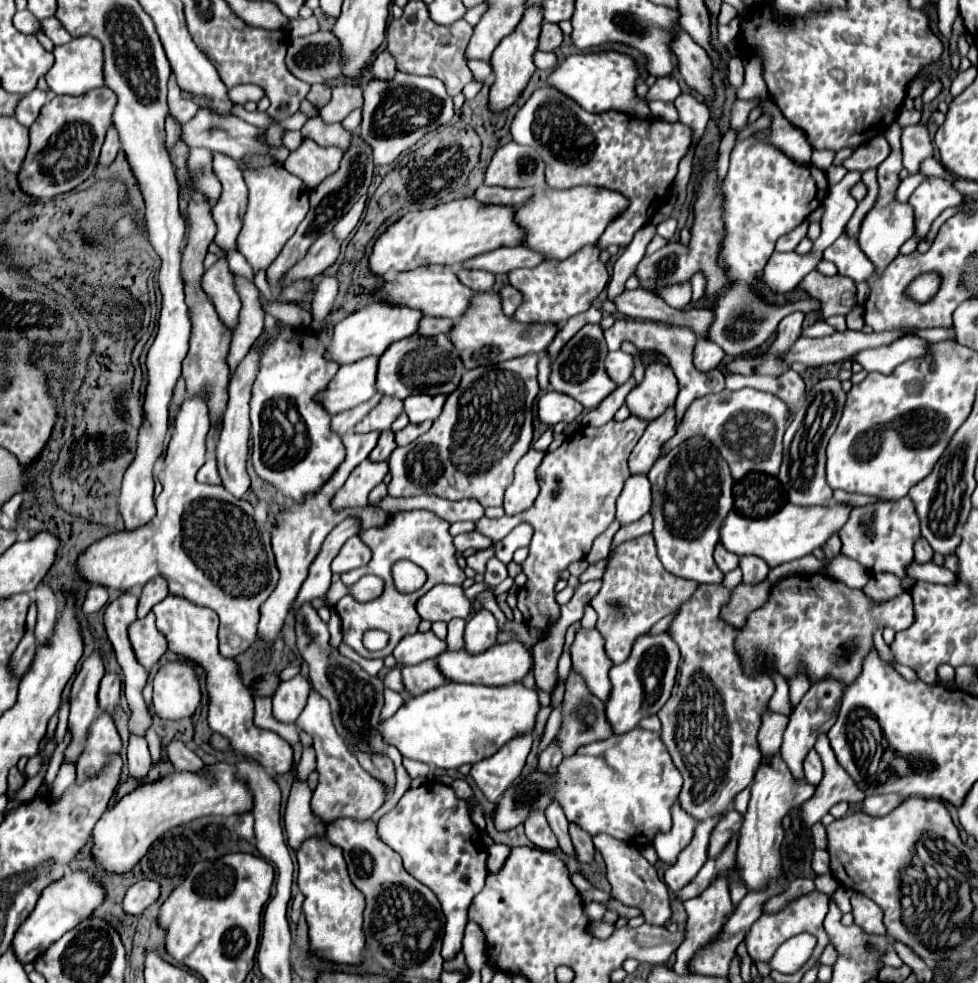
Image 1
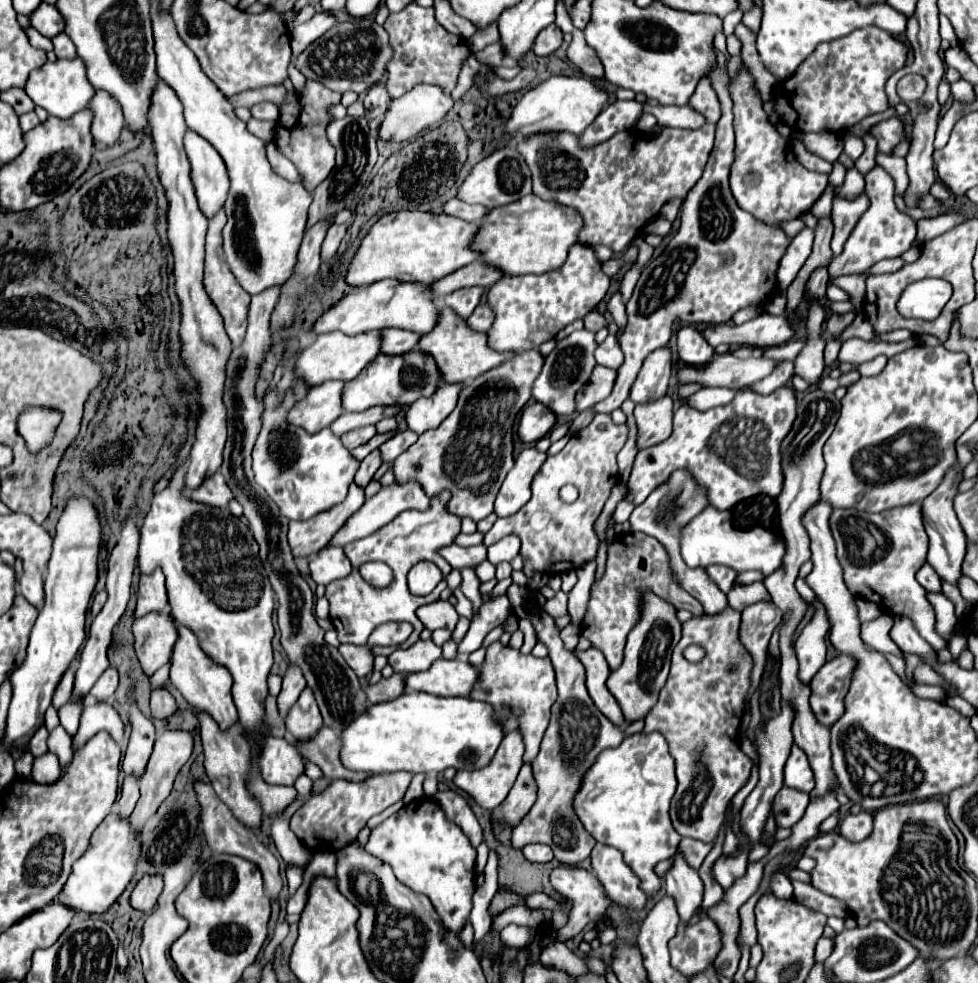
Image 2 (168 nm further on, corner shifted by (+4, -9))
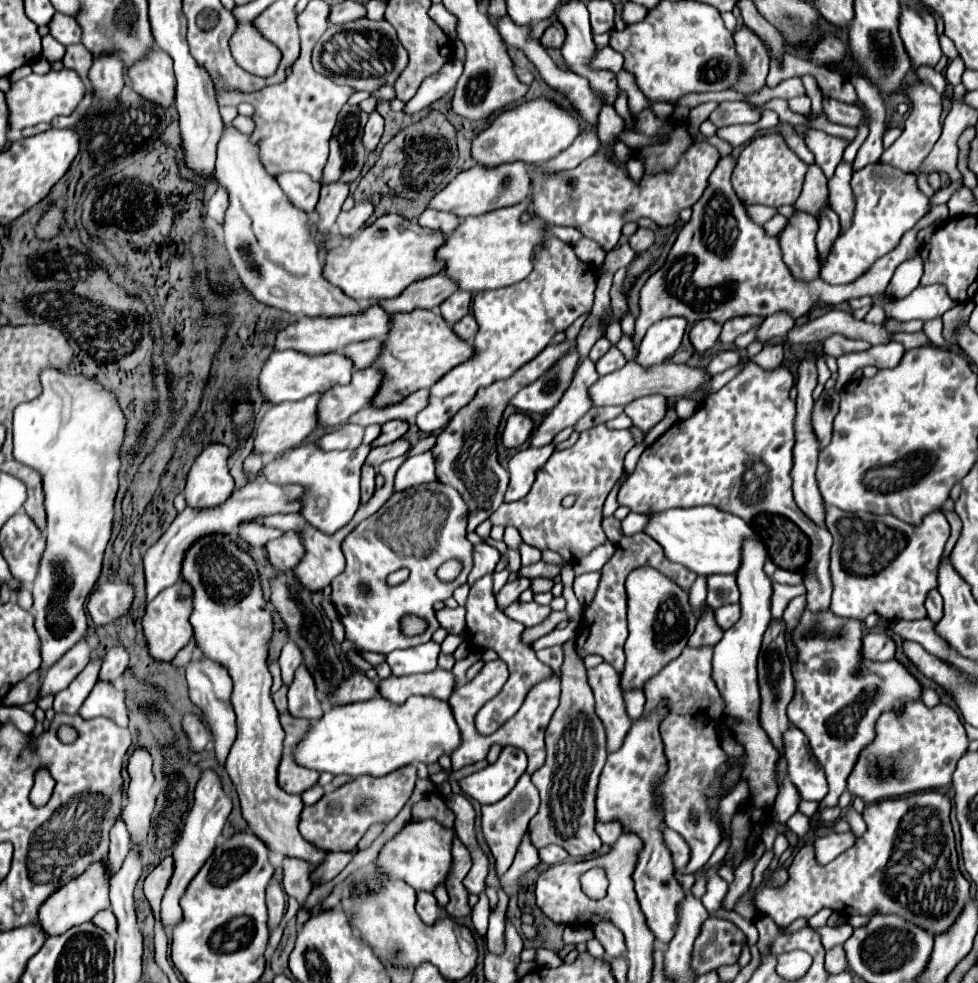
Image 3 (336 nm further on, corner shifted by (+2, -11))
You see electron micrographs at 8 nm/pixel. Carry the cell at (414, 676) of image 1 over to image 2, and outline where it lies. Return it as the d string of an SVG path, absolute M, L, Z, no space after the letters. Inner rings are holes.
M392 674L390 678L382 678L378 684L366 684L366 698L370 704L378 704L378 702L386 702L386 700L394 700L402 694L404 690L404 676L402 674Z

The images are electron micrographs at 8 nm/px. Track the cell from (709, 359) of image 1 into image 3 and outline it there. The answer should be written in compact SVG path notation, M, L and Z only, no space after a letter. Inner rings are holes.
M702 320L702 322L694 324L692 330L690 330L690 342L692 342L694 350L698 354L710 350L714 346L714 342L718 340L720 330L722 330L722 326L712 322L712 320Z

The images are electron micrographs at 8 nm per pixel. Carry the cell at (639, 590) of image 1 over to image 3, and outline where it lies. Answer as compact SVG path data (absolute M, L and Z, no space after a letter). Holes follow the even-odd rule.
M640 532L634 536L624 536L618 544L616 544L616 552L614 556L604 564L602 568L602 578L596 590L594 600L584 608L582 612L582 620L578 626L578 636L576 636L576 650L580 652L580 656L586 654L600 654L610 666L614 666L618 672L624 670L624 642L628 636L626 630L626 576L640 566L652 566L658 572L662 572L664 576L668 576L672 582L680 584L680 588L684 588L686 592L692 588L696 574L676 562L670 562L664 556L664 550L660 548L660 544L656 544L656 540L652 540L648 534Z

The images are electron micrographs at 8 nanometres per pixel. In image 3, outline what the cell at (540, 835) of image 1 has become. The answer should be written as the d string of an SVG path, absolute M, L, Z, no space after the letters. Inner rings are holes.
M554 844L540 848L538 854L540 854L540 862L544 862L544 864L560 864L560 862L566 862L570 858L564 848L554 846Z

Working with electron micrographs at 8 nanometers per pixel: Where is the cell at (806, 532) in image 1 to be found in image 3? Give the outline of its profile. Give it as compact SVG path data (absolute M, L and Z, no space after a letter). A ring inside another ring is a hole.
M696 506L696 508L672 508L668 512L650 514L650 522L644 532L664 548L668 560L686 566L698 576L710 576L710 574L736 574L740 570L744 540L755 538L754 532L748 532L746 527L747 524L742 518L730 512L712 506Z

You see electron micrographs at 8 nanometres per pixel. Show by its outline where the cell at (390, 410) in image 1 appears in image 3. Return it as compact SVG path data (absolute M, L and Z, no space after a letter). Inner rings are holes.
M344 424L328 434L324 434L318 444L322 450L348 450L358 448L364 438L364 428L358 424Z

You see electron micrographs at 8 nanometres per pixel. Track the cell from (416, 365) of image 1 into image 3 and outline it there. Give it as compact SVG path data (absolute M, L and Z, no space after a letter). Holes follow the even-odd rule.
M370 366L366 370L354 370L350 384L324 392L318 410L320 426L340 426L358 410L370 406L372 398L380 390L382 380L384 372Z

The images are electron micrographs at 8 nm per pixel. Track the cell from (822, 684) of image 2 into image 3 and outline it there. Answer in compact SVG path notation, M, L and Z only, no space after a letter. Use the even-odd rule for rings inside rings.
M886 632L866 634L862 640L862 658L872 662L888 662L894 658L894 640Z

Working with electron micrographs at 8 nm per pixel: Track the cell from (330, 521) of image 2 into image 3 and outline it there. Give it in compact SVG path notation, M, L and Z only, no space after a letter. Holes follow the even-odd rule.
M284 532L280 538L266 544L268 560L276 570L292 570L304 556L304 544L300 532Z

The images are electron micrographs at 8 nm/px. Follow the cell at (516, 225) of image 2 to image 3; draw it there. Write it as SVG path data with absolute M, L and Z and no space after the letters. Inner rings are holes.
M520 202L512 208L498 208L484 216L470 216L446 238L438 250L438 258L446 260L446 274L458 280L460 290L476 294L480 290L496 290L524 280L532 268L532 254L542 248L548 236L548 224L534 216L528 202ZM522 216L530 216L522 222Z

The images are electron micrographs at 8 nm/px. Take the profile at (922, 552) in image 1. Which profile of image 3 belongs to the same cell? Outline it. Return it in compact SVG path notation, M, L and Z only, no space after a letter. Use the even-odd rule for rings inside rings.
M936 588L926 598L926 610L928 610L928 618L932 618L934 622L940 620L940 616L942 616L942 596L940 596L940 592Z

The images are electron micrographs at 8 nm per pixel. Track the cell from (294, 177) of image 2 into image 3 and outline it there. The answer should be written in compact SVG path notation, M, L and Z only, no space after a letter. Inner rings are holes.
M282 172L280 176L276 176L276 180L298 208L306 212L314 210L320 196L320 182L312 180L304 172Z

